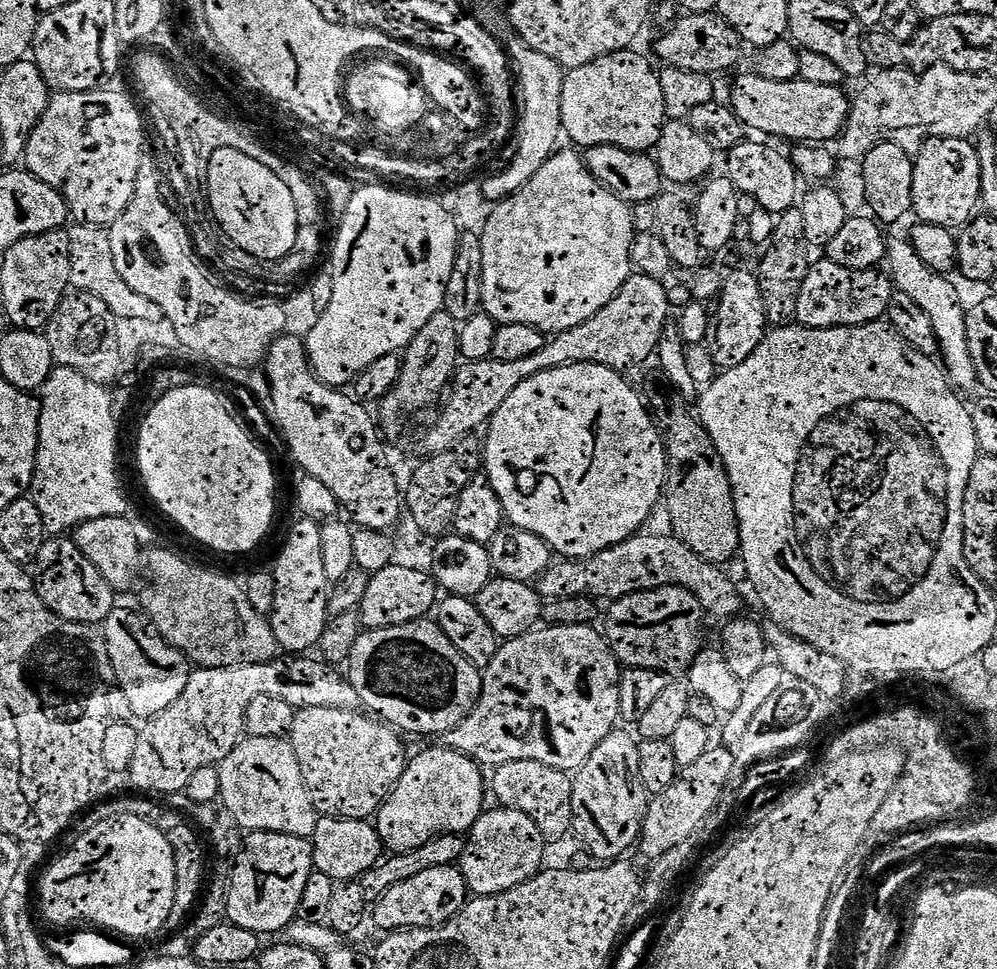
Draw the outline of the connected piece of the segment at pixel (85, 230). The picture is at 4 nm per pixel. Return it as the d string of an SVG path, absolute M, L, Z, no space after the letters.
M73 223L67 229L70 242L70 278L71 287L81 292L94 294L94 298L102 298L106 306L118 318L135 318L149 321L159 321L164 318L161 307L150 302L145 295L130 290L126 282L118 274L115 262L117 253L109 237L109 233L103 227Z

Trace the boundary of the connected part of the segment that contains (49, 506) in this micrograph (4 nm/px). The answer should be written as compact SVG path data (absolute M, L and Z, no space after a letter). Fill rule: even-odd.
M39 424L36 426L36 466L32 469L30 481L30 498L38 506L38 510L44 519L43 527L49 528L52 534L68 534L88 519L110 518L111 516L122 516L129 511L128 504L124 501L124 492L120 489L120 480L116 477L116 434L118 424Z

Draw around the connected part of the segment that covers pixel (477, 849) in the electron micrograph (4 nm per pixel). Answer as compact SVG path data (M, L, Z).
M496 806L485 809L467 833L458 867L469 893L475 897L496 897L518 886L528 877L536 877L542 869L543 840L532 818L520 810Z

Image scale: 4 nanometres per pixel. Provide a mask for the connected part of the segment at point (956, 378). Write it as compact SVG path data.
M908 238L903 244L892 244L892 266L888 272L890 278L896 283L895 291L906 294L906 298L910 298L914 306L918 306L920 314L930 318L933 334L939 344L939 355L942 357L942 364L952 387L957 390L976 388L978 383L975 360L968 364L968 359L972 357L970 338L968 338L970 324L968 320L960 324L960 316L966 312L966 308L956 308L958 296L952 296L952 289L956 284L945 273L935 272L926 262L920 264L922 260L921 258L916 260L918 254L912 256L913 250L914 246Z

